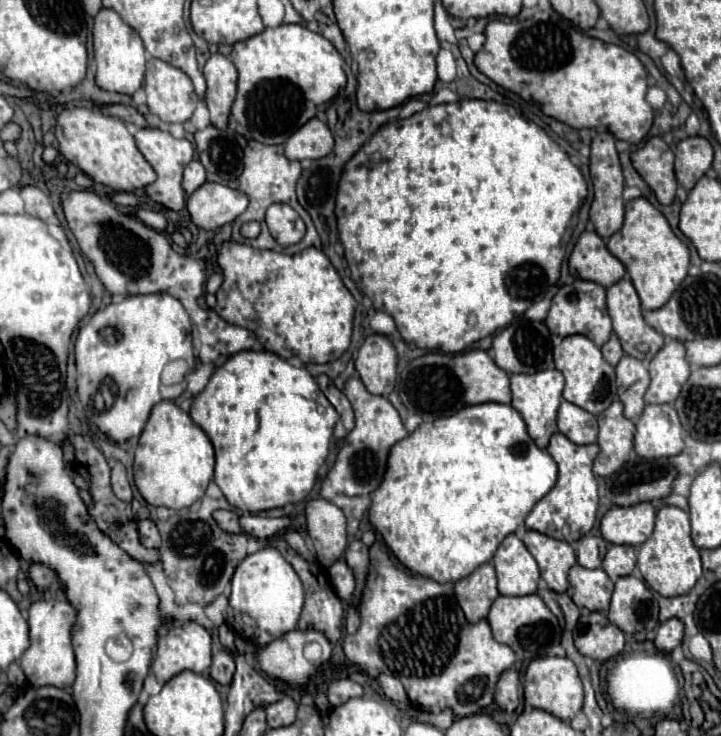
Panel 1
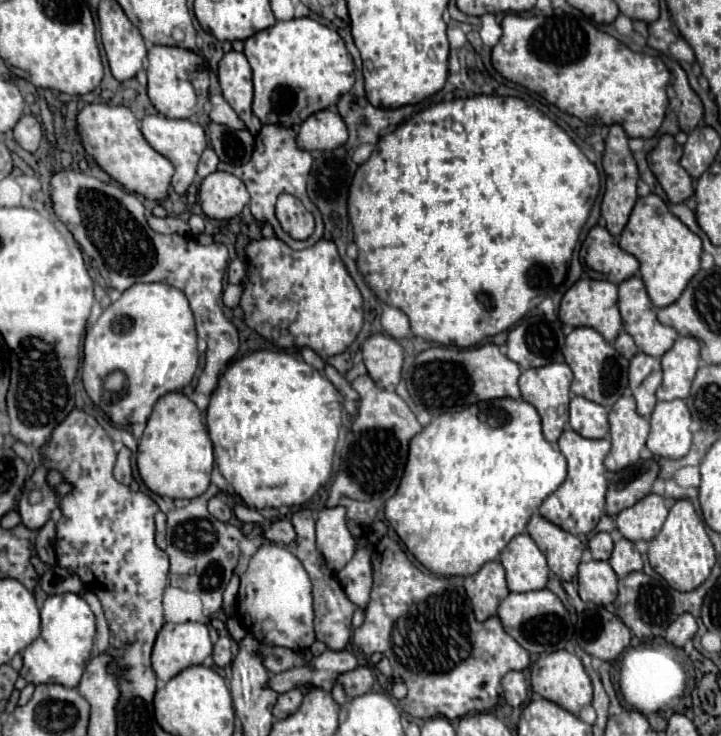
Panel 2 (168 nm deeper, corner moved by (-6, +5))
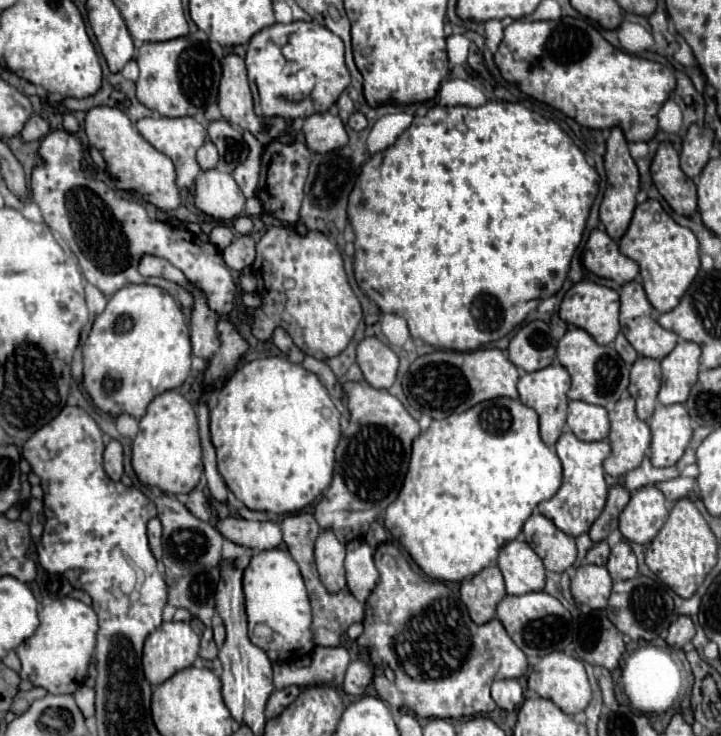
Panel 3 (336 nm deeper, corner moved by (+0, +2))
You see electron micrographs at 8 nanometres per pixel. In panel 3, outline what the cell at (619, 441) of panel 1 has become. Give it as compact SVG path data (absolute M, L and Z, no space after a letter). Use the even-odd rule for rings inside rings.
M619 399L609 413L611 419L611 447L613 453L605 459L603 467L611 477L621 477L641 465L649 443L651 431L645 421L635 415L635 399Z

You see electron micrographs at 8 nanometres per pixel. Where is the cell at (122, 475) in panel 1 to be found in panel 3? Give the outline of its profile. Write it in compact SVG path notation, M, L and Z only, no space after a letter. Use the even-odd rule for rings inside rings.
M111 439L111 443L107 443L105 453L103 453L103 467L105 467L105 473L113 481L121 479L121 475L123 475L123 447L119 441Z

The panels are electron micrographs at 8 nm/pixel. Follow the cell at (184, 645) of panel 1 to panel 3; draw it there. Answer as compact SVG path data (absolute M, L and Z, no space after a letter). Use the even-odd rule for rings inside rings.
M183 621L161 623L159 629L155 629L145 641L145 649L143 649L143 671L145 671L145 677L151 683L151 687L157 687L163 681L167 681L167 677L177 673L179 669L191 667L197 655L199 655L199 637L191 629L189 623L183 623Z

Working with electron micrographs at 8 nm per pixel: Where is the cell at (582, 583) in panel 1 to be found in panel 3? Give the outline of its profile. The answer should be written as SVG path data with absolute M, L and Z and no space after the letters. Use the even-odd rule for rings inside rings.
M583 565L571 579L571 593L577 603L589 605L591 609L605 609L611 593L611 575L607 567Z

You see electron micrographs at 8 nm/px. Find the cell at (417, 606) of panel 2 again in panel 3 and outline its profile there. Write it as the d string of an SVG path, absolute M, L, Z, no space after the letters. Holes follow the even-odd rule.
M383 543L375 549L375 567L381 581L365 603L365 631L357 643L371 651L375 667L389 665L395 671L393 687L381 691L379 697L391 703L391 707L411 709L417 717L463 719L491 713L495 709L495 701L489 695L491 683L497 679L519 679L527 671L527 657L511 641L503 623L499 619L491 619L485 625L473 623L467 615L467 607L447 583L427 581L415 573L403 553L391 543Z

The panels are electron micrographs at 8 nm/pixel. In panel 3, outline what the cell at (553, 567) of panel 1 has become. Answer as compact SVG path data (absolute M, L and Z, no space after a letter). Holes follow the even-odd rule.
M535 511L525 521L523 535L525 541L531 545L531 549L541 557L545 569L549 571L563 573L577 559L575 539L571 535L565 535L561 529L557 529L553 521L543 517L539 511Z

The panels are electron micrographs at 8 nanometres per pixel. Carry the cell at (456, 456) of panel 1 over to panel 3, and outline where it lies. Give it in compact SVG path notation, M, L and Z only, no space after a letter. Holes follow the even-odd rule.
M497 397L497 399L491 399L491 401L483 401L483 403L471 407L463 413L453 413L451 417L445 417L441 421L433 421L431 427L427 431L423 431L413 441L409 471L407 471L407 477L405 477L405 483L401 487L399 497L385 511L385 527L409 551L411 559L423 569L425 575L429 575L431 579L437 579L437 581L463 581L463 579L473 577L481 569L493 565L497 561L499 549L503 545L507 545L509 541L519 537L521 527L527 521L527 517L533 513L533 509L541 501L551 499L557 493L559 485L561 485L561 461L555 455L555 451L551 447L547 447L539 437L539 415L531 407L523 405L521 401L515 401L515 399L509 399L509 397Z

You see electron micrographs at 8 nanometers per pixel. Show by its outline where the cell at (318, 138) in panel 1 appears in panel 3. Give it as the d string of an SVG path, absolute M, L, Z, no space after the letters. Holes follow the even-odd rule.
M329 111L309 115L303 123L303 133L307 147L315 153L327 153L347 143L347 131L343 121Z

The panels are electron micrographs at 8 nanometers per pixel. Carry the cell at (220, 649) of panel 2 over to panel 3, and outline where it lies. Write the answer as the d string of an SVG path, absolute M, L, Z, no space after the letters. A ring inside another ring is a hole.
M205 629L203 635L201 635L199 655L201 655L203 659L215 659L215 657L217 657L217 645L215 645L215 641L213 641L213 631L211 631L211 629Z

